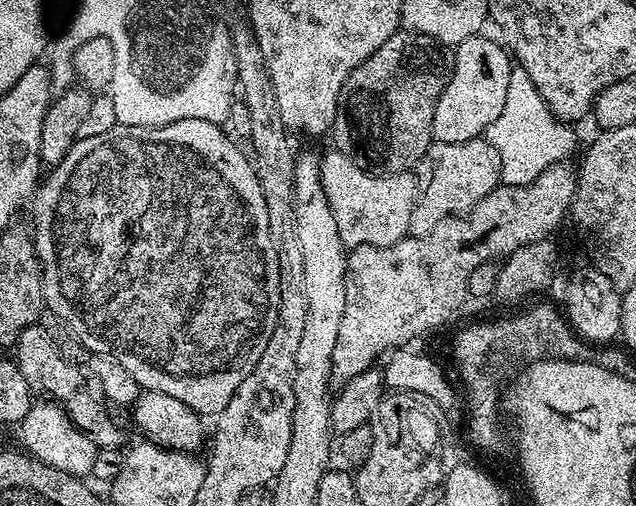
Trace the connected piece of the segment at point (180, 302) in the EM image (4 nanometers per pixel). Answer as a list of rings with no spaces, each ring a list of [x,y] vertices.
[[[199,119],[176,121],[163,127],[123,127],[119,125],[108,129],[108,133],[100,133],[100,137],[88,137],[87,139],[75,141],[72,149],[68,149],[68,153],[63,159],[53,164],[51,171],[54,172],[43,181],[42,188],[39,189],[38,196],[34,199],[32,234],[38,260],[42,262],[42,288],[44,289],[44,297],[46,298],[46,307],[49,314],[55,315],[61,323],[65,323],[68,330],[82,335],[82,340],[90,343],[91,349],[107,351],[111,357],[122,359],[124,367],[128,369],[128,373],[132,373],[134,382],[138,384],[139,388],[147,391],[168,393],[168,397],[176,397],[176,401],[184,401],[184,405],[188,405],[203,417],[209,417],[209,415],[210,417],[218,416],[224,409],[224,405],[228,405],[228,401],[232,401],[232,393],[236,393],[236,389],[240,389],[240,381],[244,381],[244,377],[248,377],[248,373],[252,373],[252,369],[256,369],[256,361],[260,361],[264,348],[268,345],[268,337],[272,337],[278,320],[280,277],[278,276],[278,266],[276,265],[276,249],[272,245],[272,237],[268,233],[268,209],[264,209],[264,193],[260,193],[260,181],[254,172],[253,162],[248,158],[247,152],[245,150],[242,152],[237,146],[241,147],[226,134],[219,124],[200,121]]]

